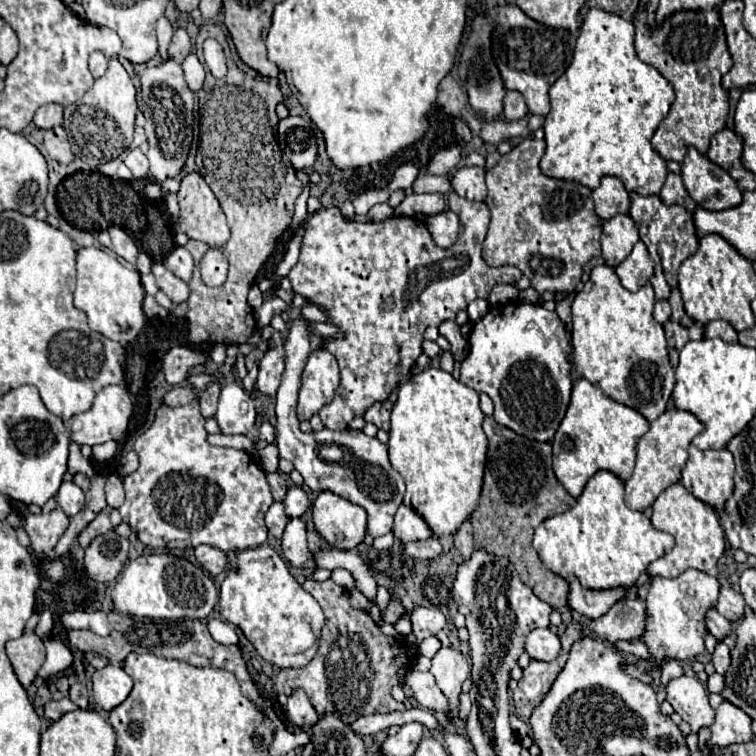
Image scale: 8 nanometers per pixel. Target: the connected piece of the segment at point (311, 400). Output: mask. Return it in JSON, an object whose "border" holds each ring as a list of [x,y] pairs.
{"border":[[[327,348],[313,350],[307,360],[307,368],[303,372],[303,386],[297,404],[299,420],[309,420],[325,404],[329,404],[333,400],[337,384],[339,384],[339,366],[335,356]]]}

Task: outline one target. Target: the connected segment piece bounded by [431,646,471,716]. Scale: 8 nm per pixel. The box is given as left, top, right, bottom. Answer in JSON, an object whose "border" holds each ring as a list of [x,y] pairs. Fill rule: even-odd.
{"border":[[[443,646],[439,652],[433,656],[433,666],[431,674],[435,676],[439,688],[443,694],[451,700],[451,714],[457,716],[459,712],[459,694],[461,694],[461,684],[469,678],[471,668],[467,664],[467,658],[459,648],[453,646]]]}

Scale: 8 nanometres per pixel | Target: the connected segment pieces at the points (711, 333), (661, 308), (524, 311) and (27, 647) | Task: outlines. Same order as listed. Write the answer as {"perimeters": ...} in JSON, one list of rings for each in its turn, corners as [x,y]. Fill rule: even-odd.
{"perimeters":[[[[713,320],[705,328],[705,338],[723,338],[727,342],[737,342],[737,330],[725,320]]],[[[659,300],[659,302],[655,304],[655,320],[657,320],[659,324],[663,324],[663,322],[669,320],[669,316],[671,316],[669,302],[667,302],[667,300]]],[[[511,302],[511,304],[505,304],[501,308],[491,308],[479,322],[475,322],[471,334],[469,334],[469,354],[465,356],[465,360],[461,362],[461,382],[477,392],[485,392],[493,404],[495,404],[495,422],[501,424],[501,426],[507,426],[509,430],[521,434],[521,436],[527,436],[531,440],[539,440],[539,442],[551,442],[553,436],[555,436],[555,430],[559,426],[559,422],[563,420],[565,416],[565,410],[567,410],[567,404],[569,404],[569,396],[571,396],[571,338],[565,330],[565,324],[561,322],[561,318],[557,316],[557,312],[549,312],[547,308],[543,308],[541,304],[529,304],[529,302]]],[[[25,632],[17,640],[7,642],[7,656],[23,688],[29,688],[45,662],[45,644],[35,632]]]]}

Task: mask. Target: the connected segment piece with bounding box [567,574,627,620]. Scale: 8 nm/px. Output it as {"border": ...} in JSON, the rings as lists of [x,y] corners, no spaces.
{"border":[[[571,574],[567,578],[567,584],[569,584],[569,594],[567,594],[569,608],[589,620],[605,616],[607,610],[627,594],[627,588],[587,590],[581,586],[581,582],[575,578],[575,574]]]}

